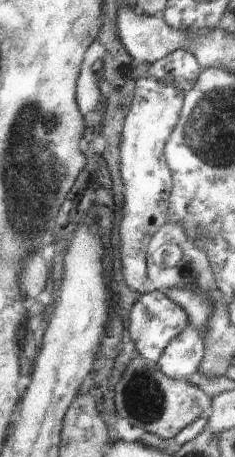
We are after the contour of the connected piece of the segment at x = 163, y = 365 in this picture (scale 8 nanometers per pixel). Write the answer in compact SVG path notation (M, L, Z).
M189 323L167 344L155 367L167 377L189 381L190 377L198 371L203 358L203 334Z

